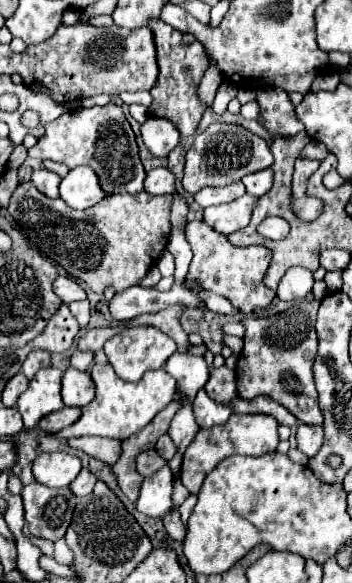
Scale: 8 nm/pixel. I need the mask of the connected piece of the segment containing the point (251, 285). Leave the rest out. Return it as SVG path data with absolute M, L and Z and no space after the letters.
M203 221L187 223L187 241L193 251L193 259L187 273L187 283L191 287L229 299L241 313L265 309L273 301L275 291L271 291L263 283L265 271L271 261L271 249L263 245L235 247L225 235L217 235L217 231L205 227Z

